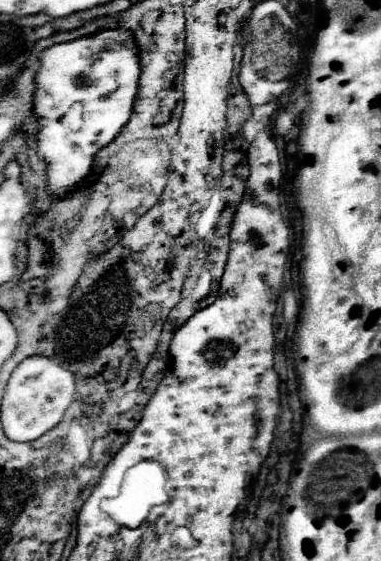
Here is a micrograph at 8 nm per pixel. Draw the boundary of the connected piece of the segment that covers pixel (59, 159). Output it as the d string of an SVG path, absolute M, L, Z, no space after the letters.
M125 29L101 31L41 53L41 69L35 77L35 115L41 123L37 153L47 161L49 193L67 195L91 173L97 151L113 141L133 115L139 73L139 51L133 33Z

